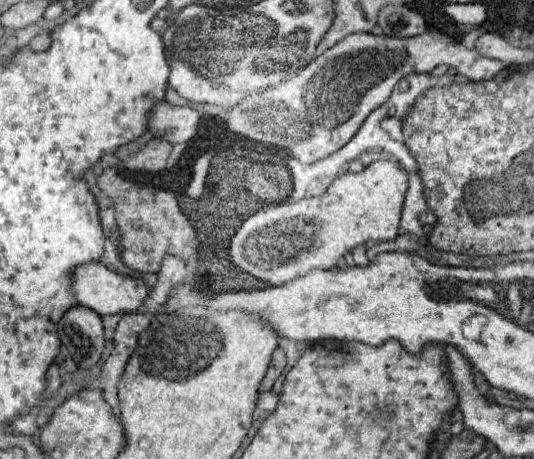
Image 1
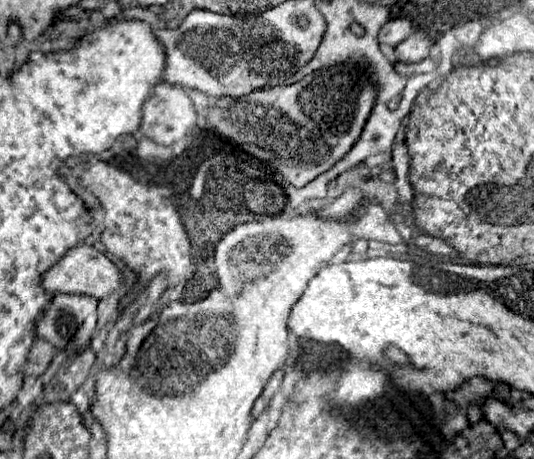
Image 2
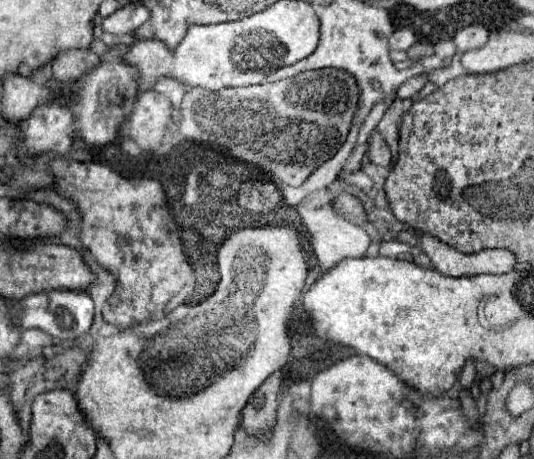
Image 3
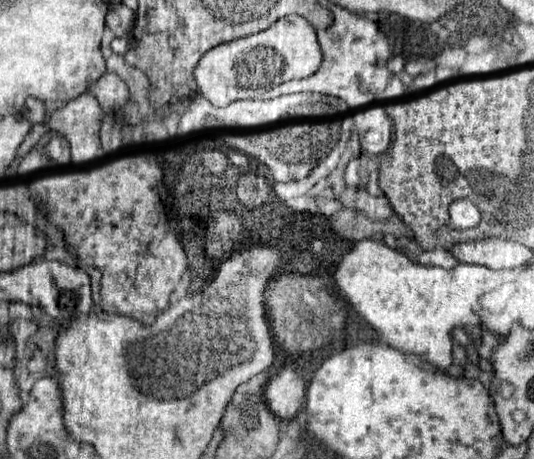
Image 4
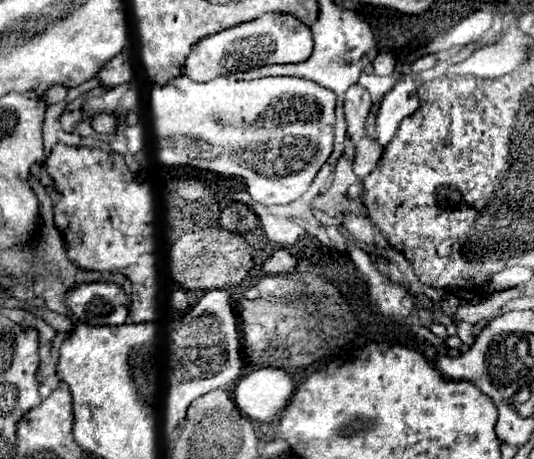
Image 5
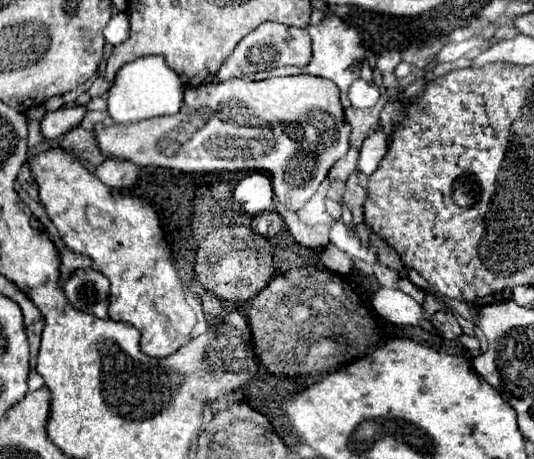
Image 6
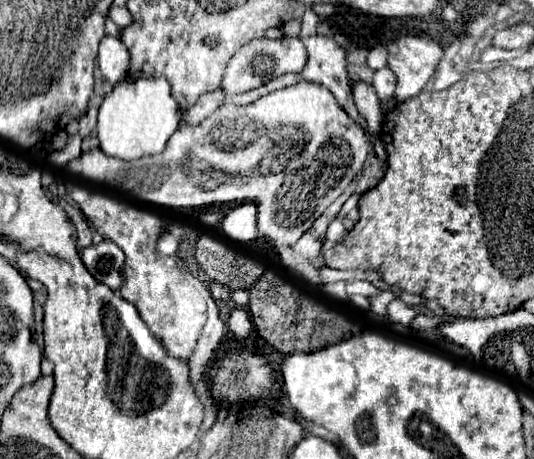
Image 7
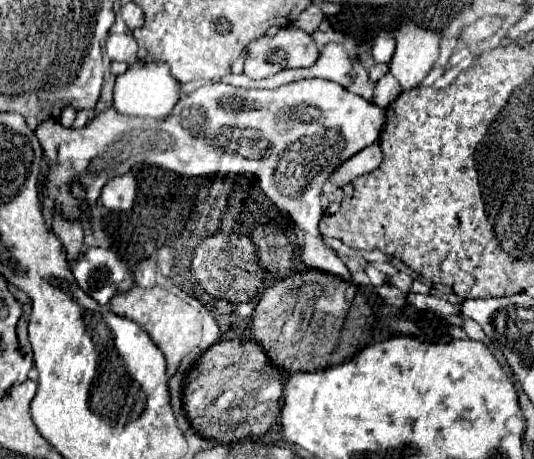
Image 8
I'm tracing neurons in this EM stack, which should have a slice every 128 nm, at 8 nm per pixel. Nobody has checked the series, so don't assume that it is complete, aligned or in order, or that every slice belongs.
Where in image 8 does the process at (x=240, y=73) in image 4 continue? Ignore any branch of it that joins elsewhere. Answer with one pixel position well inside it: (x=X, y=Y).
(x=291, y=48)

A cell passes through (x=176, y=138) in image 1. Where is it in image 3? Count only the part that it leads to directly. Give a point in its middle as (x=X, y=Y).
(x=153, y=112)

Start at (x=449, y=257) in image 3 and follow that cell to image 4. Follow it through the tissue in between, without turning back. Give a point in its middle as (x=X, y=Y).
(x=498, y=255)

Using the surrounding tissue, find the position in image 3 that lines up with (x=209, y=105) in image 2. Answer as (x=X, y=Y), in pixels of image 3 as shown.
(x=200, y=107)

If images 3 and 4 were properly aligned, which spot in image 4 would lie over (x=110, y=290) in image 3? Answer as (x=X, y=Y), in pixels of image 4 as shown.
(x=108, y=274)

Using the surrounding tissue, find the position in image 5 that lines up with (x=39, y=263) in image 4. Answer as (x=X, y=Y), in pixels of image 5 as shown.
(x=64, y=286)

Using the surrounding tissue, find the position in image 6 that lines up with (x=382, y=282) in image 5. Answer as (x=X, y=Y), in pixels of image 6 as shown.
(x=393, y=288)

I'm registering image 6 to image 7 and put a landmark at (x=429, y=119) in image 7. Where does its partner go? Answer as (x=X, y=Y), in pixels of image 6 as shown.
(x=436, y=107)

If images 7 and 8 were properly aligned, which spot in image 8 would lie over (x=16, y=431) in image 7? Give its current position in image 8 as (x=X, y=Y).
(x=3, y=438)

